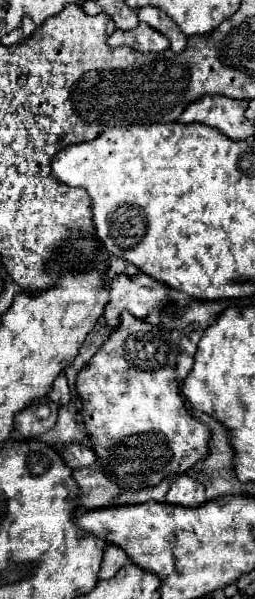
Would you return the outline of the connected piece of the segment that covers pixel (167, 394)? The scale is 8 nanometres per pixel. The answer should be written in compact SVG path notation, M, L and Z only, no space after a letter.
M123 311L119 327L111 333L105 345L89 359L89 363L77 373L77 393L83 401L83 421L93 441L93 449L101 459L99 465L117 485L127 491L139 491L149 485L159 485L169 473L185 473L197 461L207 457L211 431L205 423L195 419L187 409L183 395L179 393L179 381L175 375L175 359L179 345L171 339L171 331L151 325L143 319L135 319L129 311Z

